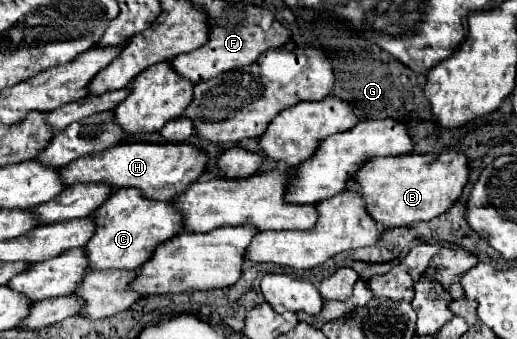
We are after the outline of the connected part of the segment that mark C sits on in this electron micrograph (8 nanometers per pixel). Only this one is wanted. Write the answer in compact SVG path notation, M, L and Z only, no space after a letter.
M115 190L93 214L95 232L85 244L89 270L137 270L155 246L181 232L181 216L169 202L147 202L139 190Z

